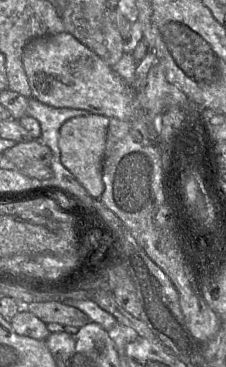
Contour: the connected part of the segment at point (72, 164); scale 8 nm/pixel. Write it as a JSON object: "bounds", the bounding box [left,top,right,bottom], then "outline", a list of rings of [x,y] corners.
{"bounds":[59,114,110,199],"outline":[[[88,114],[67,120],[60,128],[59,148],[62,165],[95,199],[104,191],[102,181],[106,135],[110,119],[104,115]]]}

